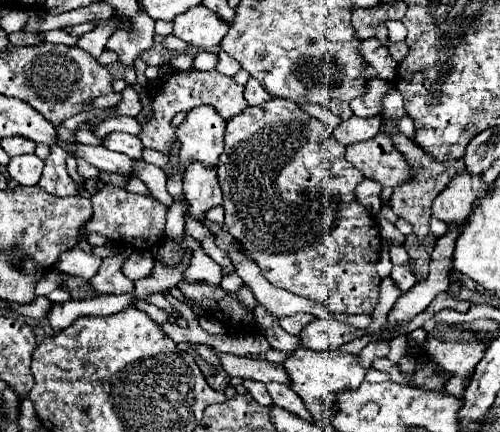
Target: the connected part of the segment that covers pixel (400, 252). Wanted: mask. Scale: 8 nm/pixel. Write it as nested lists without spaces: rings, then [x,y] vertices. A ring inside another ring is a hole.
[[[388,240],[390,248],[388,248],[388,254],[390,254],[390,260],[392,264],[408,264],[408,254],[406,254],[406,248],[400,246],[400,244],[394,244],[392,240]]]

